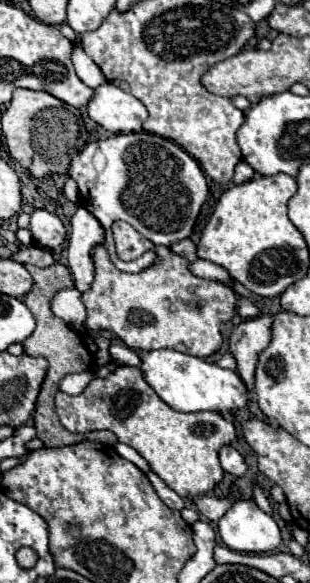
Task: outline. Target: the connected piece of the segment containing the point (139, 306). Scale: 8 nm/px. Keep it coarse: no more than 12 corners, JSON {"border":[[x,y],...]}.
{"border":[[93,248],[85,328],[197,358],[223,344],[235,292],[171,248],[139,274]]}

